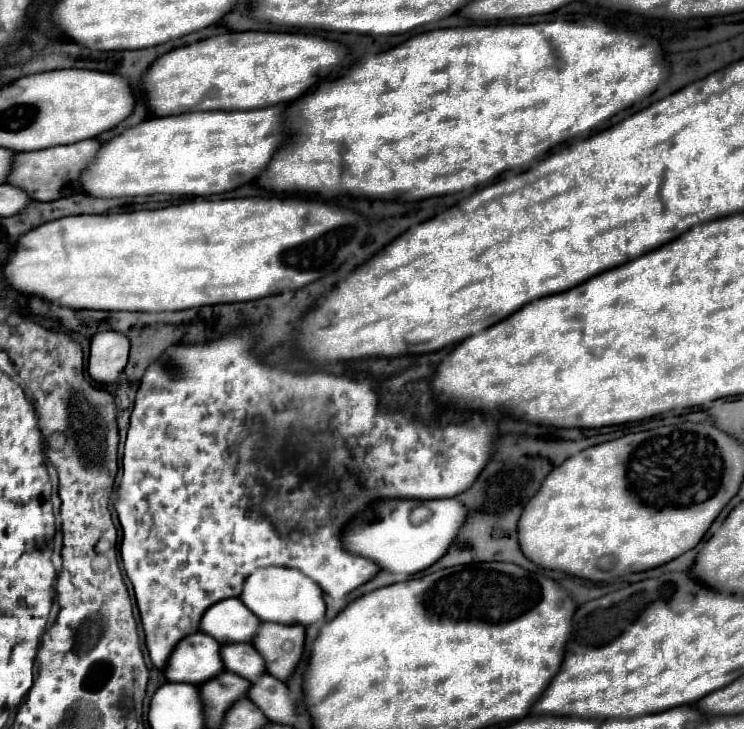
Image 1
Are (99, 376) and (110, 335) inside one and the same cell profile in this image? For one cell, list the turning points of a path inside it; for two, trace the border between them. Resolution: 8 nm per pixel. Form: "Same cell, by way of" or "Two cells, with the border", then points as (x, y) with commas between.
Same cell, by way of (103, 365)

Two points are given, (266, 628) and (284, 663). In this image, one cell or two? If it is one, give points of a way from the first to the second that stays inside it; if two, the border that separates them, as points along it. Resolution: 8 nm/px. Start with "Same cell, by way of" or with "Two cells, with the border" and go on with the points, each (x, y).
Same cell, by way of (282, 660)

